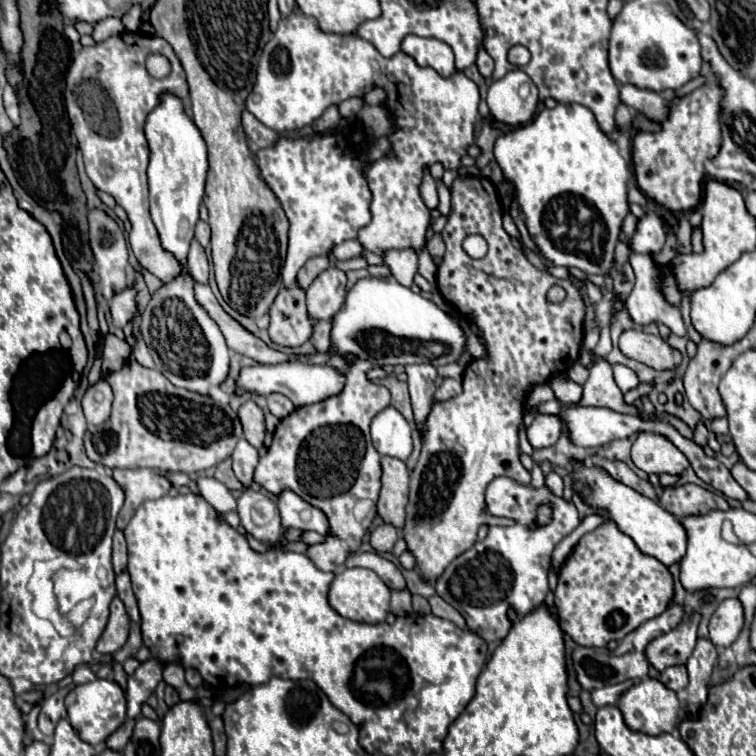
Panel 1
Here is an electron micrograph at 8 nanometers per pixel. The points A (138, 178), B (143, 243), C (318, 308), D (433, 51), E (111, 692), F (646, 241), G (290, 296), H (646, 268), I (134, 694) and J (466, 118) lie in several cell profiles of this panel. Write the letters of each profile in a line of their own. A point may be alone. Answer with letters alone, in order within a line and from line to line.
A B
C
D
E
F
G
H
I
J

